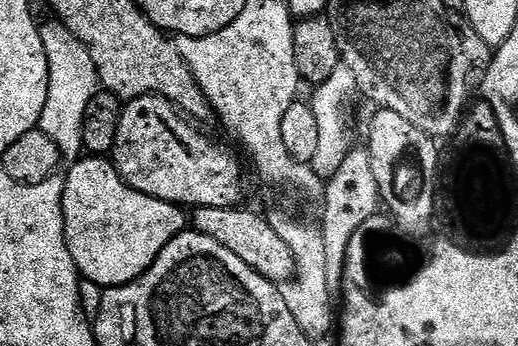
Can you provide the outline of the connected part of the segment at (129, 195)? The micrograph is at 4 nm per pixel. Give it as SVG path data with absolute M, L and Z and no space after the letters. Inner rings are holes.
M105 155L87 157L87 160L77 161L79 164L68 179L68 192L72 200L74 196L78 216L82 219L82 232L86 235L86 252L95 270L102 275L103 285L127 284L154 265L172 238L187 231L188 212L186 216L187 209L181 203L161 200L141 187L133 188Z

